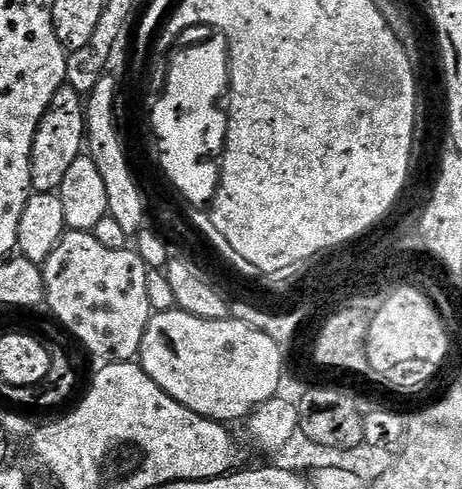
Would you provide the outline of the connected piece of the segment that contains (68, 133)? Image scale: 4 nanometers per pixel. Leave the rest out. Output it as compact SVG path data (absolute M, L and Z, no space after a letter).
M61 88L53 95L53 103L45 111L37 127L31 152L31 188L37 193L54 193L61 187L69 167L84 152L87 140L85 97L75 89Z

